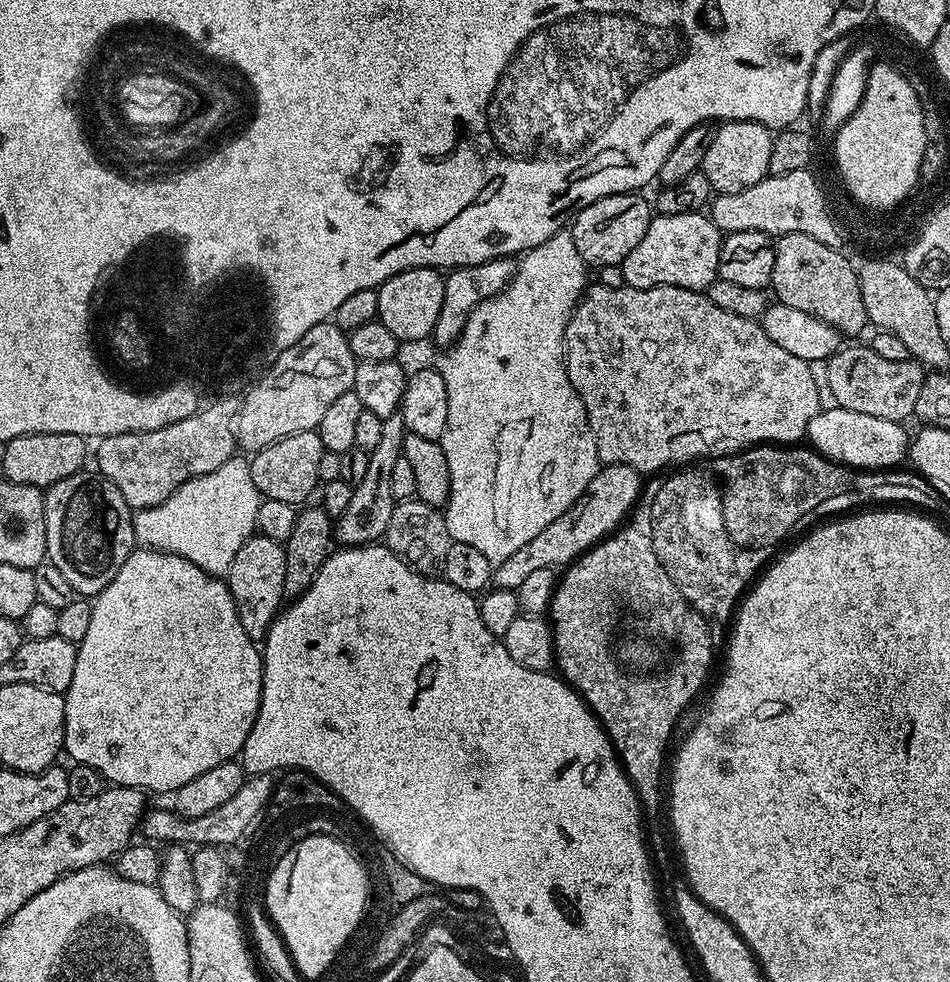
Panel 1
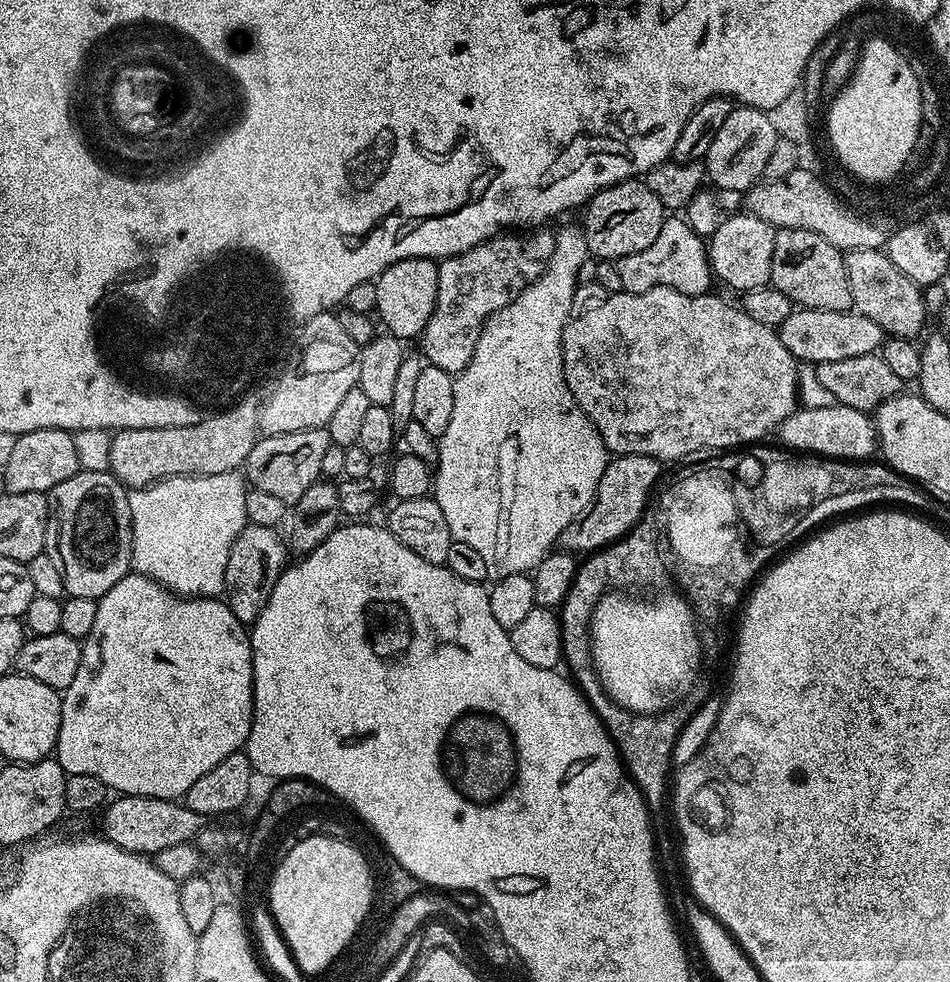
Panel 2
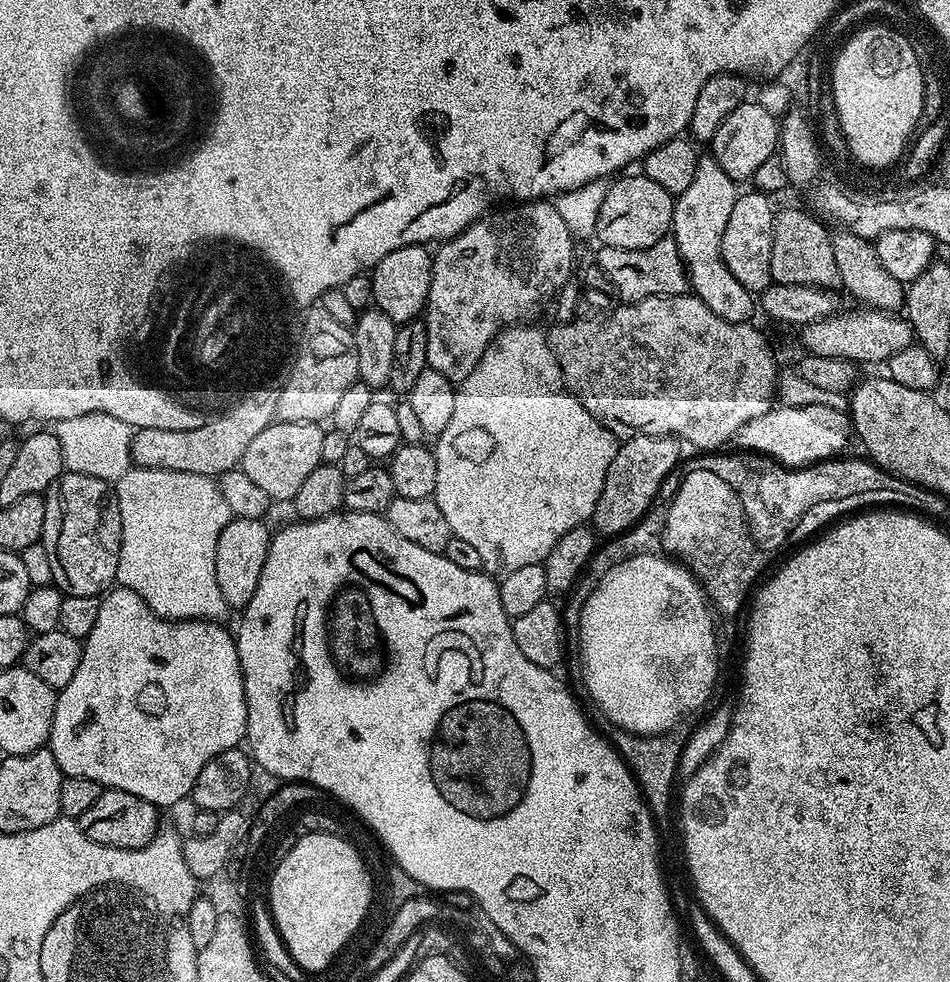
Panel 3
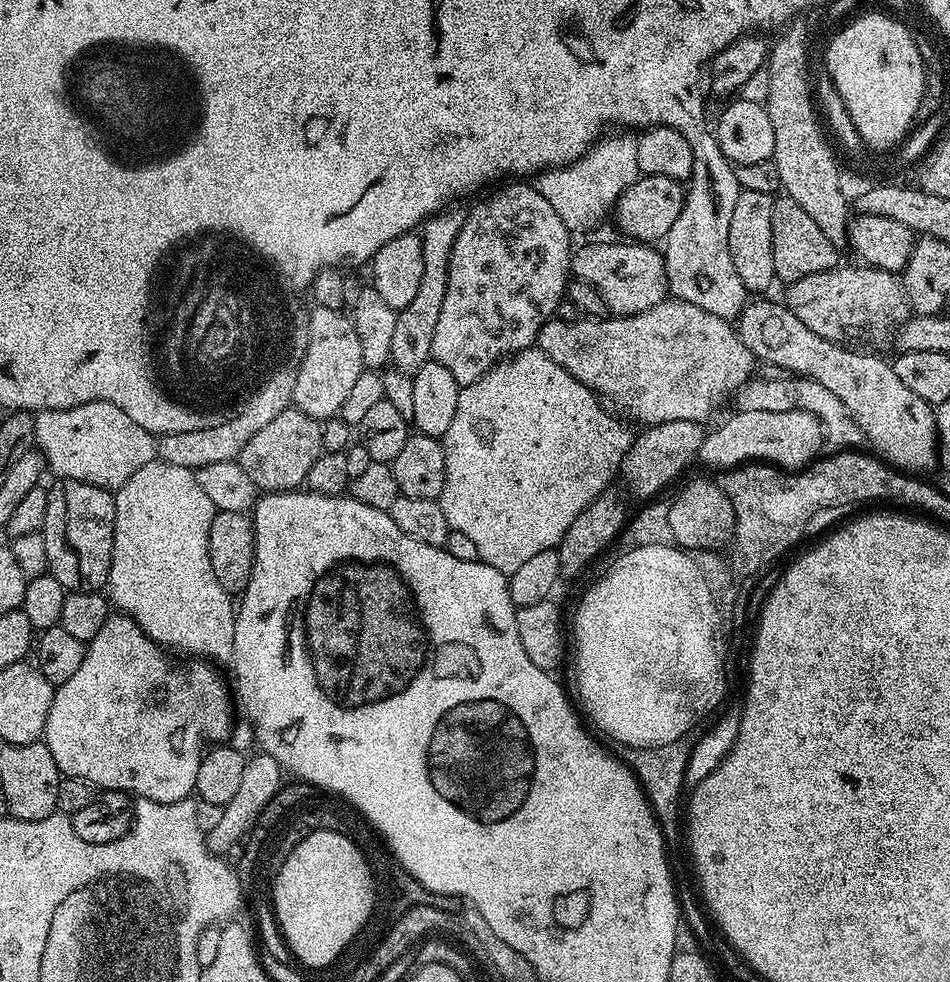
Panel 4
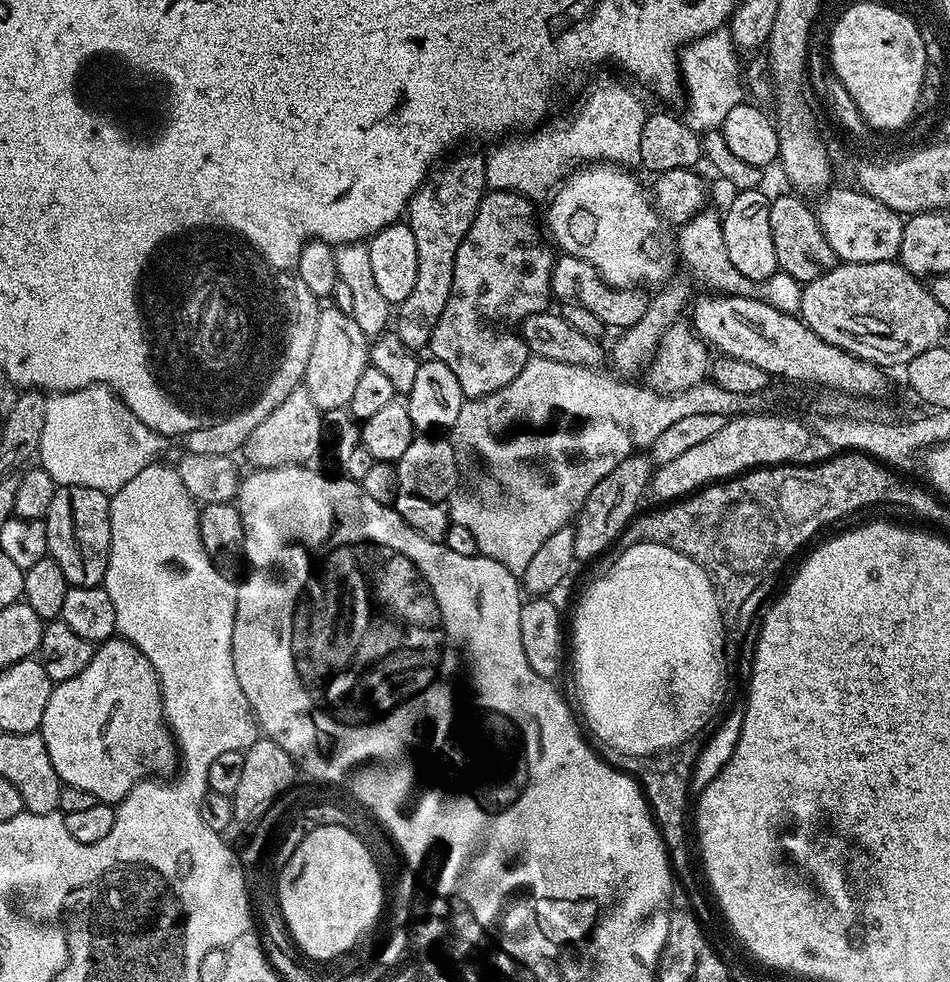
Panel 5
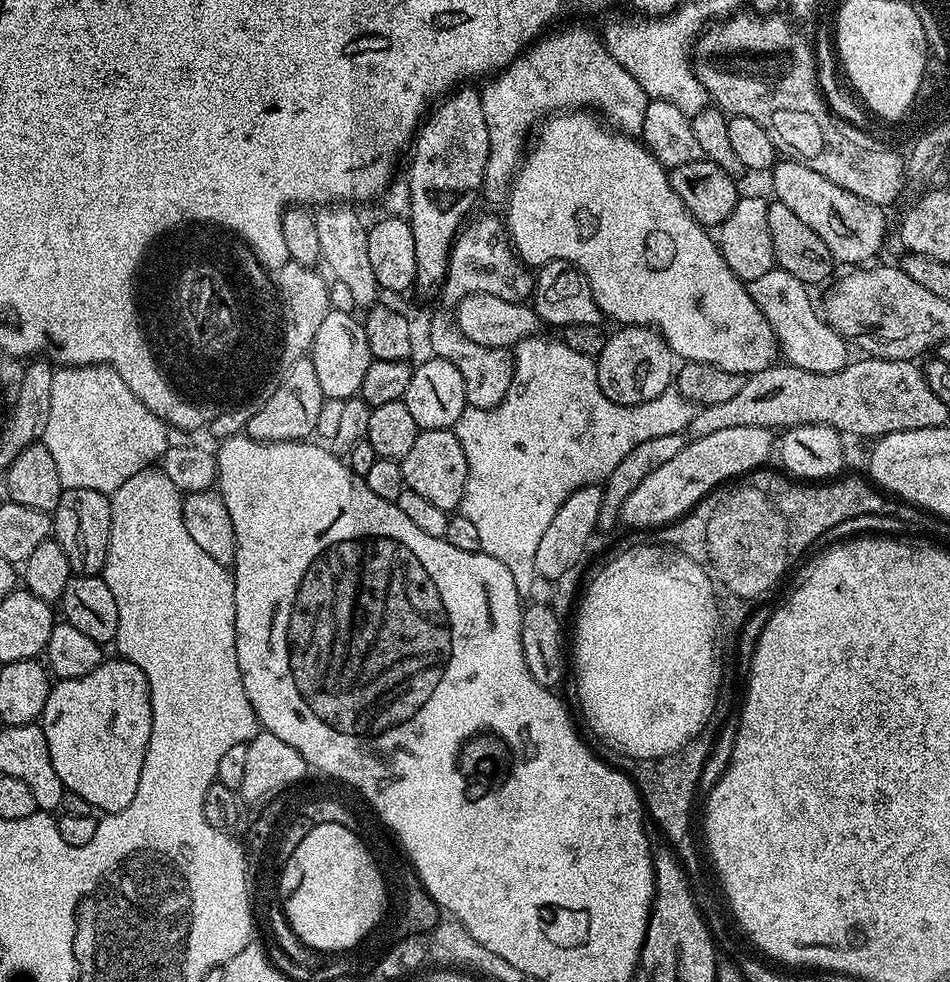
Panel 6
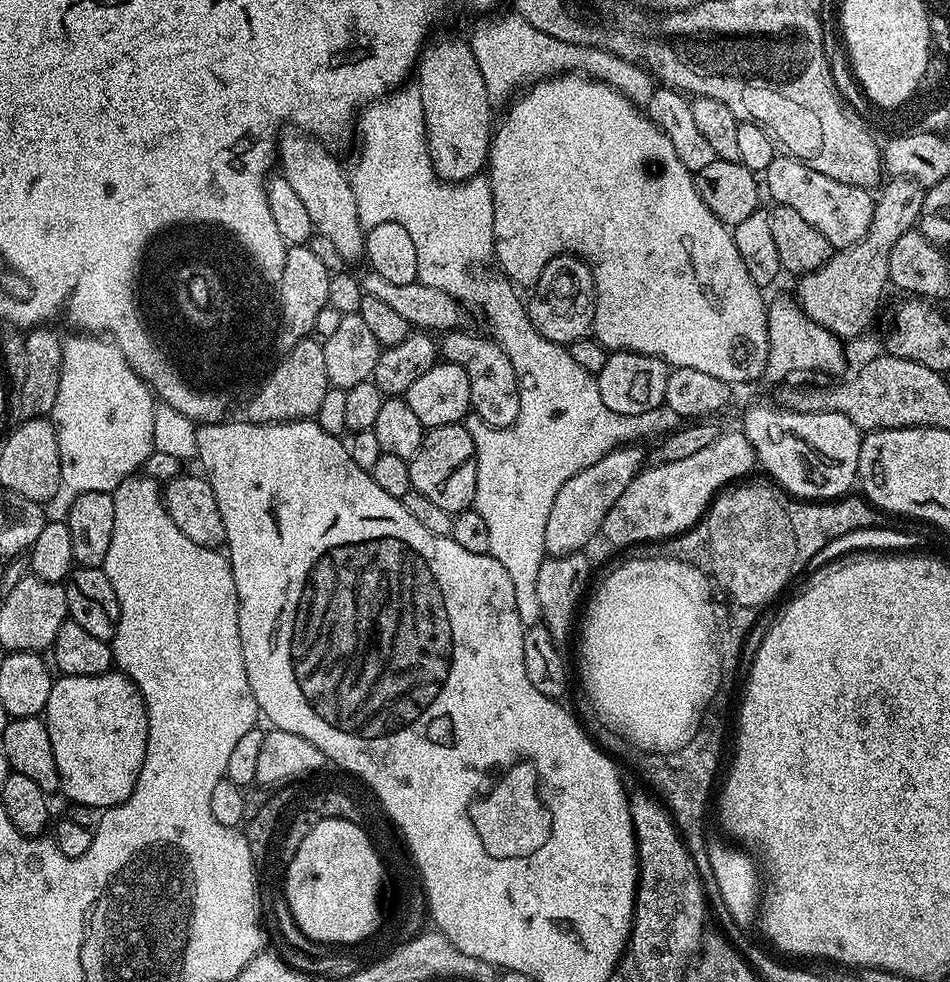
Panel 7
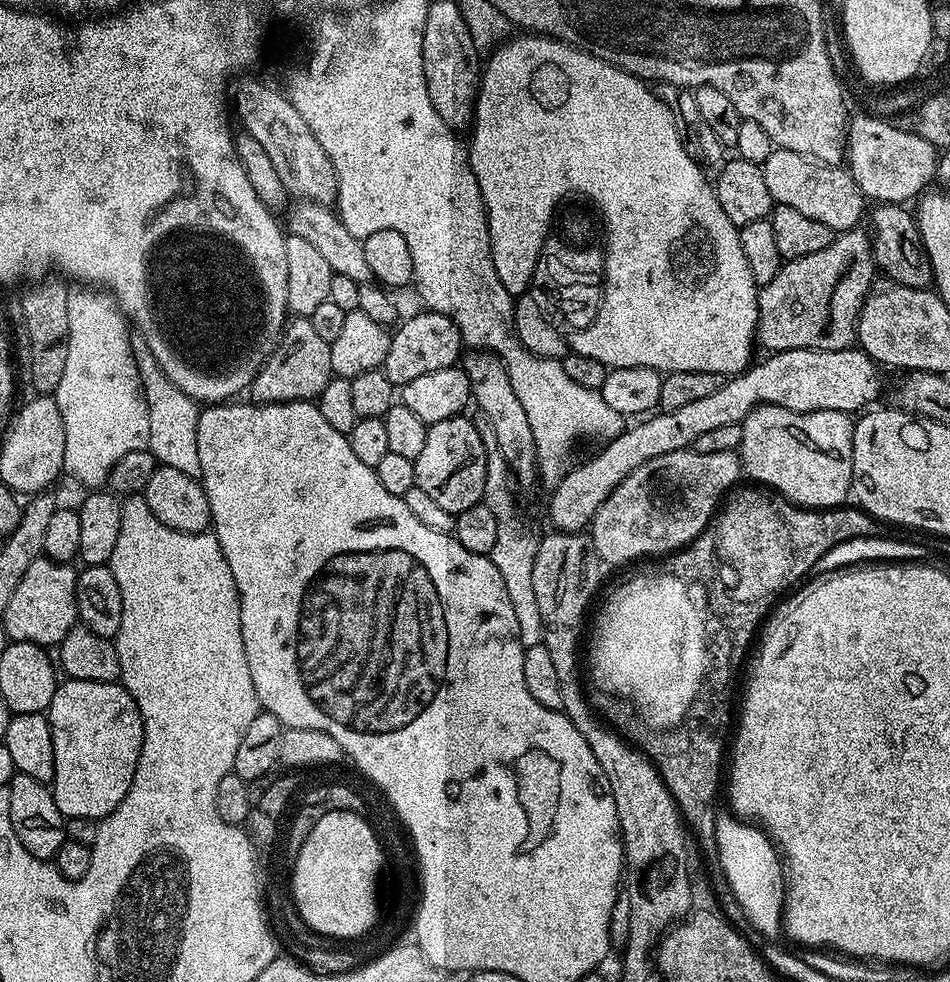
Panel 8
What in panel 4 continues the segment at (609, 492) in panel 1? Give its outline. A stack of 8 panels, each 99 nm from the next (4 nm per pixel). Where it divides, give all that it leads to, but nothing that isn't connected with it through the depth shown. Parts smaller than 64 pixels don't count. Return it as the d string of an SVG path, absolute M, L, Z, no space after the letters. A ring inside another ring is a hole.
M667 420L661 424L654 424L643 429L644 432L635 437L630 450L620 463L619 475L624 476L628 488L640 499L656 498L660 491L687 466L691 460L697 459L700 443L704 441L705 429L694 420Z

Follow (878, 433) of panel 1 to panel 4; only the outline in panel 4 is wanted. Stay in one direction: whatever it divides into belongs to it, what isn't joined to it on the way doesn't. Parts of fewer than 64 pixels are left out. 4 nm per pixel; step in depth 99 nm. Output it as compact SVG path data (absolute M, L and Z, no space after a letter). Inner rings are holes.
M767 410L733 411L729 420L724 420L713 432L709 431L700 443L699 463L709 464L712 470L731 470L749 462L767 462L781 470L800 470L817 459L822 433L820 423L812 414L790 410L786 416L772 416Z

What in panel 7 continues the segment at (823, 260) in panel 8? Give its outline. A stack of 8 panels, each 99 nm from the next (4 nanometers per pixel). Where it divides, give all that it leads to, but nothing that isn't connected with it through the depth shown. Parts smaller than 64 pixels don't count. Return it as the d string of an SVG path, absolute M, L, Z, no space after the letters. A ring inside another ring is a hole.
M892 178L879 189L875 197L874 218L870 218L870 230L845 248L833 251L832 256L818 270L799 277L795 281L794 297L810 319L818 327L833 332L844 342L860 336L868 328L872 314L880 302L884 287L889 287L888 263L890 249L902 234L917 227L922 214L925 189L913 182Z

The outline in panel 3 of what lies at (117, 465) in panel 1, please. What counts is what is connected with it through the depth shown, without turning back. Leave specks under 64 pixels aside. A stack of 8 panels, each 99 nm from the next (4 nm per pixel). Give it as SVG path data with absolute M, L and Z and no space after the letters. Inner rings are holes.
M261 398L247 400L236 408L236 412L232 412L232 416L224 416L224 420L215 420L215 423L198 426L194 430L138 428L132 434L132 462L138 468L178 470L186 474L219 478L223 472L240 468L240 459L246 454L250 441L275 420L276 407L272 399Z

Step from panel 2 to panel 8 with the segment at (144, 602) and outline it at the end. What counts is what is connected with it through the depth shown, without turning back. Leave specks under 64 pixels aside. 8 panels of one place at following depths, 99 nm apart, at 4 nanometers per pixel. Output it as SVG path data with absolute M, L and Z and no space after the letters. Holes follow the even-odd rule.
M65 679L57 683L52 705L47 710L54 742L54 778L51 790L58 810L67 818L90 818L97 822L110 815L126 798L126 790L134 782L134 770L144 741L144 723L140 707L119 682L86 682Z

